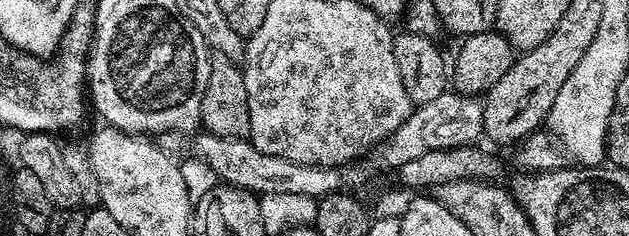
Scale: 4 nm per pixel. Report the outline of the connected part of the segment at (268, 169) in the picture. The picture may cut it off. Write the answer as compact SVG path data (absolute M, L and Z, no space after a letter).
M203 131L195 139L194 156L207 163L220 182L235 185L239 189L247 189L256 195L264 193L309 195L318 199L340 192L344 188L344 170L339 167L293 163L289 159L281 159L281 155L265 155L265 151L257 151L257 147L251 144L250 140L242 137L237 139L215 137L211 133Z

